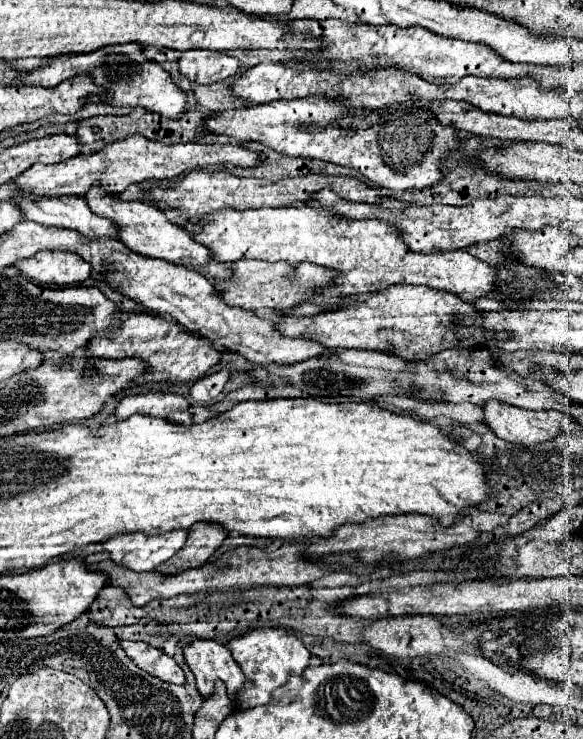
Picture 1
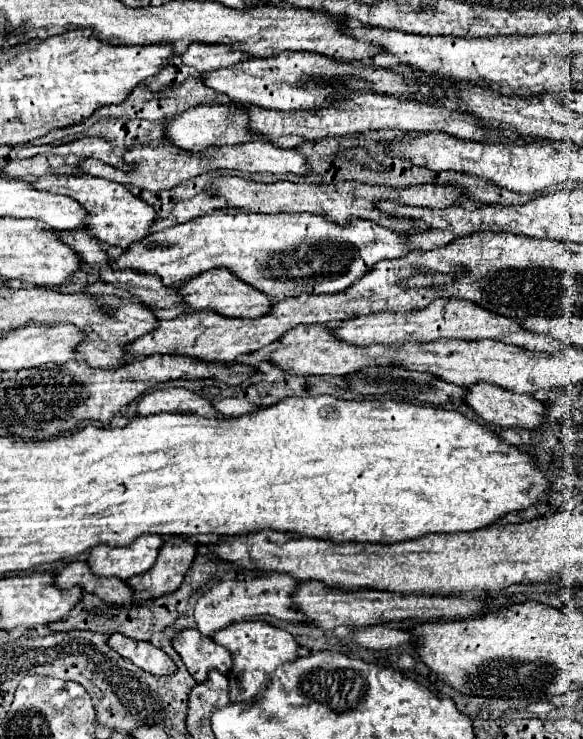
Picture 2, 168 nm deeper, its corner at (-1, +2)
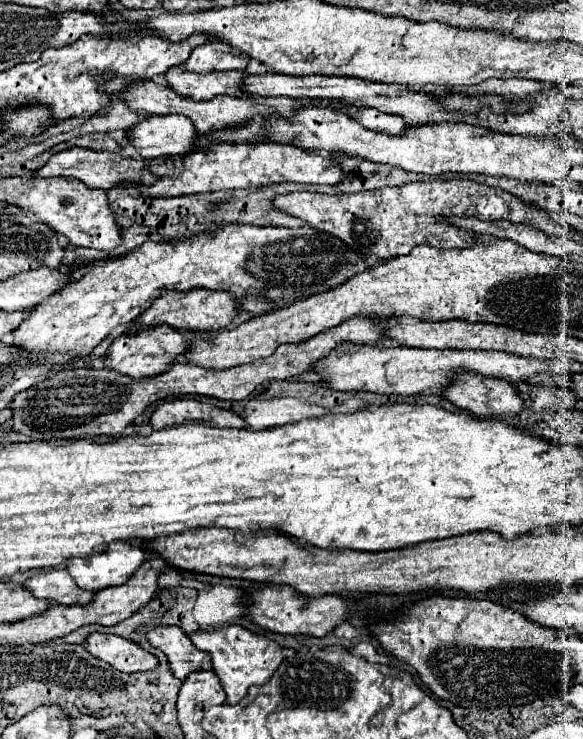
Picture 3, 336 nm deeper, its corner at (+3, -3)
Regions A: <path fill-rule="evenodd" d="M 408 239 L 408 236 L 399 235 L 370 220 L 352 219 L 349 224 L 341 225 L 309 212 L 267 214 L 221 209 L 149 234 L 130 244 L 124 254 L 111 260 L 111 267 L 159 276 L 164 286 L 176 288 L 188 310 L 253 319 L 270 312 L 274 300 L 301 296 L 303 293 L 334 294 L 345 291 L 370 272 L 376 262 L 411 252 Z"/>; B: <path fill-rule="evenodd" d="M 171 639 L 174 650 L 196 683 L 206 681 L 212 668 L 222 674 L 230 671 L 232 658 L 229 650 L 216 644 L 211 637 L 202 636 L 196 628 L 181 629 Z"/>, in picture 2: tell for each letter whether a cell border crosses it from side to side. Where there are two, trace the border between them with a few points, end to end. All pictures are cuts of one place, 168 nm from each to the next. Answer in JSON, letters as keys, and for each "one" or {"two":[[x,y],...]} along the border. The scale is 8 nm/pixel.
{"A":{"two":[[176,287],[181,281],[199,273],[225,267],[242,282],[273,300]]},"B":"one"}

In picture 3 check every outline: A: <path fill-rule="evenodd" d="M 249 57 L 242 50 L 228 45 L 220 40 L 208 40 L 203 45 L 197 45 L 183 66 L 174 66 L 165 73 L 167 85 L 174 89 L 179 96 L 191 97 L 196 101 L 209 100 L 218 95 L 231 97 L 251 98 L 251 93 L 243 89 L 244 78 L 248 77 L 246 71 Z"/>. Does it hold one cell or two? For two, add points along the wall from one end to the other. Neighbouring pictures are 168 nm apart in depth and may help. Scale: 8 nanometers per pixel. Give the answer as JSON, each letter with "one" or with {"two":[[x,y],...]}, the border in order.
{"A":{"two":[[182,67],[197,73],[229,71],[232,69],[245,71]]}}

